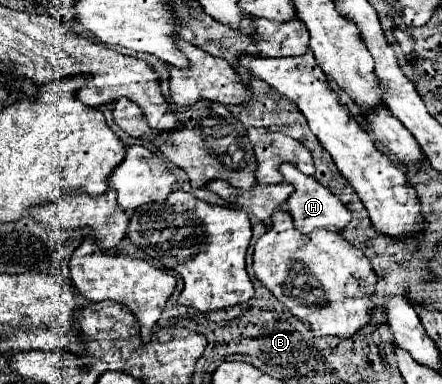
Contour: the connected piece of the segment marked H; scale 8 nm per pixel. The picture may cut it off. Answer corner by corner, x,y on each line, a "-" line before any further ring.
304,174
302,184
296,186
294,194
286,202
286,208
294,218
294,226
302,230
302,234
310,234
320,228
342,232
352,220
348,208
338,196
318,184
316,178
308,178

